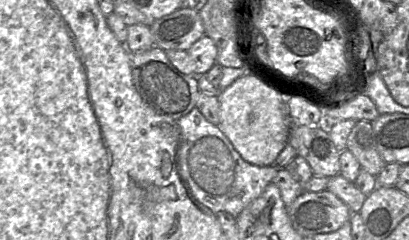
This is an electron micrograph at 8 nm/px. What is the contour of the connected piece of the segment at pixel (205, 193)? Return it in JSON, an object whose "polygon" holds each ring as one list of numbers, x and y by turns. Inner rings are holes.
{"polygon":[[196,107,180,118,177,124,180,131,179,174,194,199,213,213,227,212,236,218,250,202,263,193,277,172,283,169,275,164,260,167,244,161,219,126,207,121]]}

